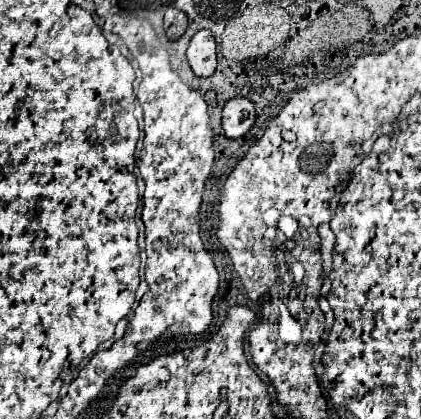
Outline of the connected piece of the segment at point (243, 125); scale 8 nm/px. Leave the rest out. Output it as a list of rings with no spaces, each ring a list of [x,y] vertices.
[[[243,96],[231,98],[223,106],[223,132],[227,138],[245,136],[257,120],[255,104]]]

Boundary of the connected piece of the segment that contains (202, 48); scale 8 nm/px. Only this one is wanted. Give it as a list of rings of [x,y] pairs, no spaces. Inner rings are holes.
[[[199,30],[187,48],[187,62],[197,76],[211,76],[217,58],[215,58],[215,40],[209,30]]]

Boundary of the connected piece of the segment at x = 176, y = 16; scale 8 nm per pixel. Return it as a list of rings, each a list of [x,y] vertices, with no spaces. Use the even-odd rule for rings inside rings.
[[[167,8],[165,12],[165,32],[169,40],[177,40],[187,30],[187,16],[177,8]]]

